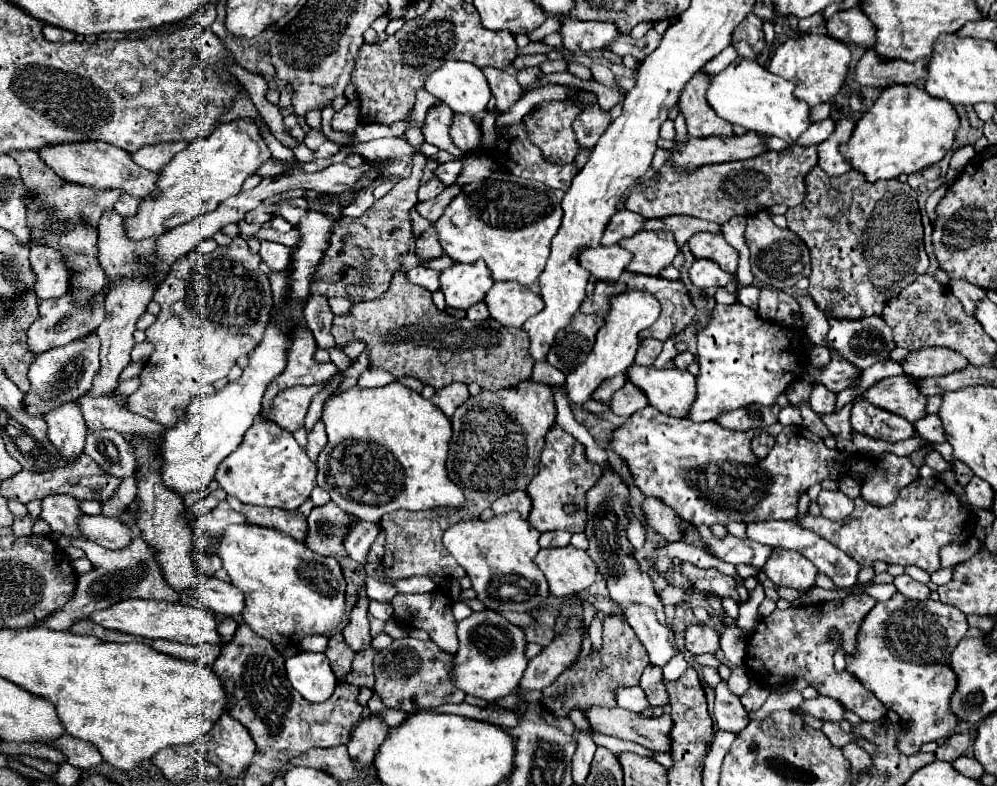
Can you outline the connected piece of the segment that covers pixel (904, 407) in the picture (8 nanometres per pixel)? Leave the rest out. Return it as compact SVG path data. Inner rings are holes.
M906 374L876 382L862 392L862 398L876 408L906 418L908 422L916 422L920 416L926 416L926 396L916 392L916 384L912 384L912 378Z

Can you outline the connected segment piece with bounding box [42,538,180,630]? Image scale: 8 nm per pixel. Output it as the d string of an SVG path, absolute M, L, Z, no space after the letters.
M70 538L70 544L76 548L82 548L86 552L86 558L92 562L92 570L78 576L78 586L76 586L74 598L60 612L52 614L50 620L44 620L42 626L48 626L52 630L68 630L76 618L84 618L96 610L108 608L108 606L128 600L128 598L156 598L156 600L168 600L168 602L180 600L180 594L176 590L168 588L166 580L162 578L162 572L154 560L152 548L144 546L142 540L134 538L132 544L124 550L106 550L106 548L98 546L96 542L88 542L82 538Z

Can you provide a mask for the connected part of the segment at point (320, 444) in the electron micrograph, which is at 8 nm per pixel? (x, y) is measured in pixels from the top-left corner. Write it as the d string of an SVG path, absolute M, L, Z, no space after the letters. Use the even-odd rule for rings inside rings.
M318 420L314 424L314 428L308 432L308 444L306 444L306 452L308 452L308 458L310 460L316 460L316 456L320 454L320 450L326 446L328 438L326 438L326 430L324 430L324 424Z

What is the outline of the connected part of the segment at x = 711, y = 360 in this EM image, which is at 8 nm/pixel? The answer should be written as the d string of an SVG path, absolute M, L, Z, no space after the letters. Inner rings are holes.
M716 304L712 312L712 322L698 332L698 364L700 372L696 376L696 398L686 414L692 422L710 422L720 416L720 412L730 412L734 408L742 408L748 404L764 404L772 406L776 396L782 394L796 376L802 374L802 364L796 360L798 342L796 332L788 328L780 328L776 322L760 318L756 312L742 304Z

